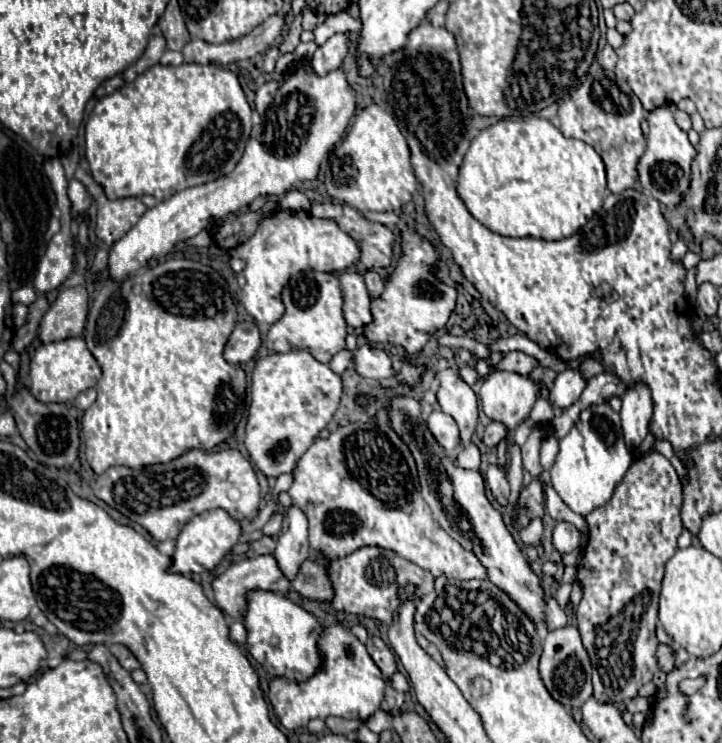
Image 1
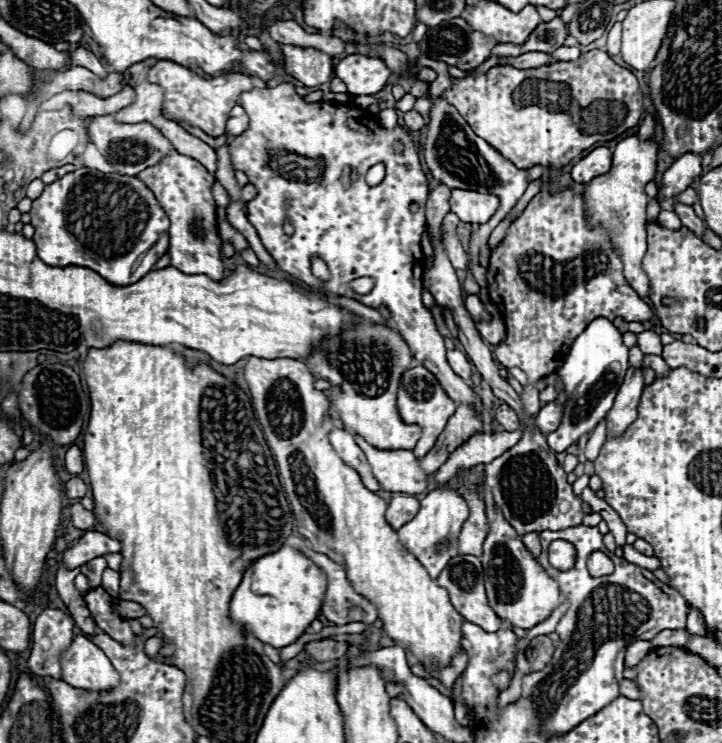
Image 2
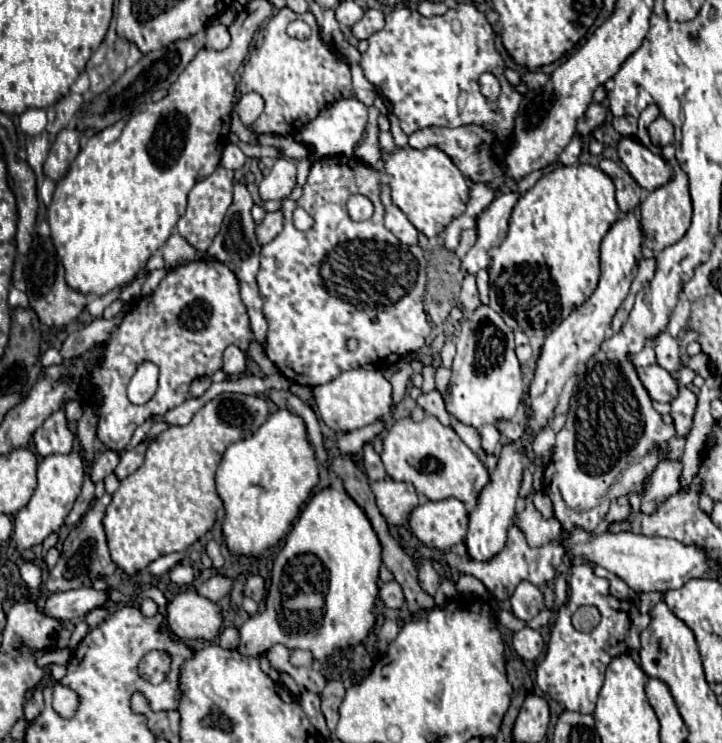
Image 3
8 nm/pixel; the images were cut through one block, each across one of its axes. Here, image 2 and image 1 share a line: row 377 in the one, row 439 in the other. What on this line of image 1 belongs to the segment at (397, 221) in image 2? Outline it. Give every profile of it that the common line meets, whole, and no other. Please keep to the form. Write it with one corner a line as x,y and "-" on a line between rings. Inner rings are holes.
434,410
428,420
428,430
432,432
432,436
436,438
436,442
446,450
446,452
454,452
460,448
460,434
458,434
458,426
452,418
448,418
448,414

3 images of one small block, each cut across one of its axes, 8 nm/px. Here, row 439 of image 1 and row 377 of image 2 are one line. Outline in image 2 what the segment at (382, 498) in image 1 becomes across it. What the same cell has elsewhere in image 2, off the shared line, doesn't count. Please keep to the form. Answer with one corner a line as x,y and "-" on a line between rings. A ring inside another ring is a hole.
360,322
342,334
342,338
324,340
304,364
316,378
332,382
332,404
348,430
354,430
354,434
360,434
378,450
414,450
422,436
420,426
404,424
396,410
396,390
410,360
412,352
396,330
372,322

